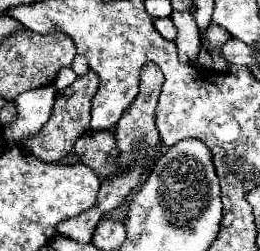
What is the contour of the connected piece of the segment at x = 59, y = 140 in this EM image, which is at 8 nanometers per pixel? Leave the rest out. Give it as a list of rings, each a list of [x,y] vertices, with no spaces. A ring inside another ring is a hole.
[[[89,71],[87,75],[83,77],[77,77],[69,87],[65,87],[63,91],[59,91],[57,99],[55,99],[55,105],[53,105],[53,115],[51,119],[47,121],[47,125],[41,129],[41,133],[37,137],[33,137],[27,145],[31,149],[31,153],[41,159],[41,161],[61,161],[63,157],[67,157],[71,151],[73,151],[73,145],[75,141],[87,133],[91,127],[89,127],[89,111],[91,111],[91,99],[95,97],[97,93],[97,87],[99,87],[99,77]]]

